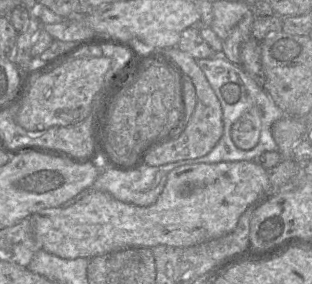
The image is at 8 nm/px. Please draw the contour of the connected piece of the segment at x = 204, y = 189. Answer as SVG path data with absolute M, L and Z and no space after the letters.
M254 161L200 163L173 169L157 201L147 207L119 201L107 192L93 192L68 207L42 209L29 218L38 250L64 259L91 259L127 248L153 248L158 245L190 247L222 237L236 228L239 218L249 206L257 205L279 189L271 185L267 169Z

